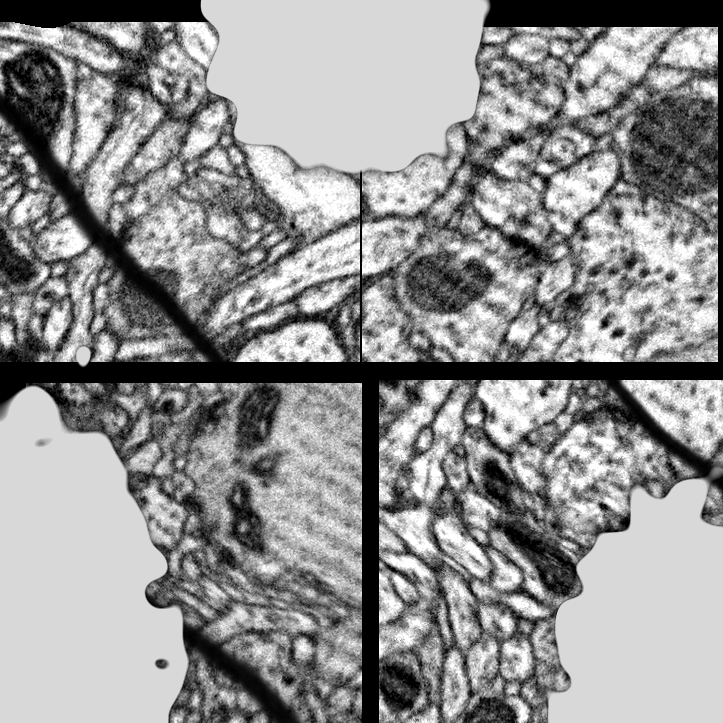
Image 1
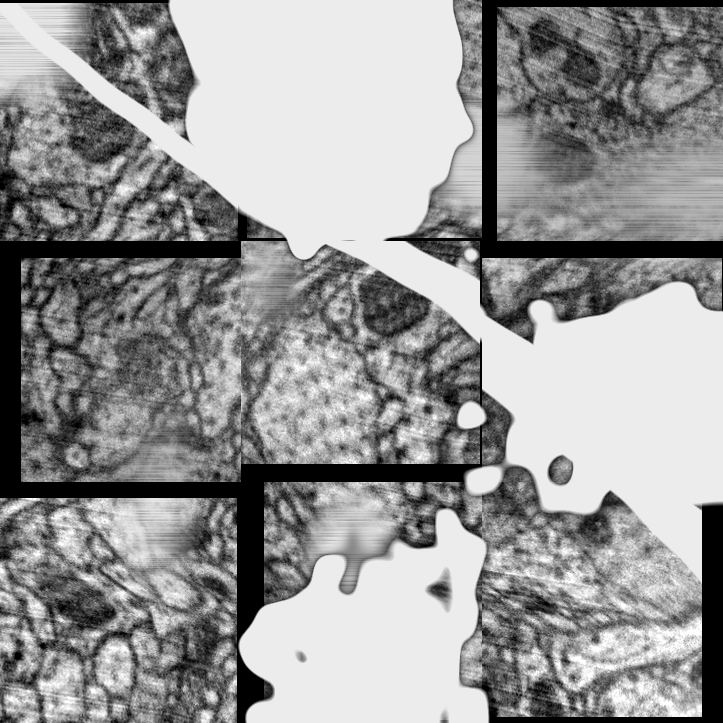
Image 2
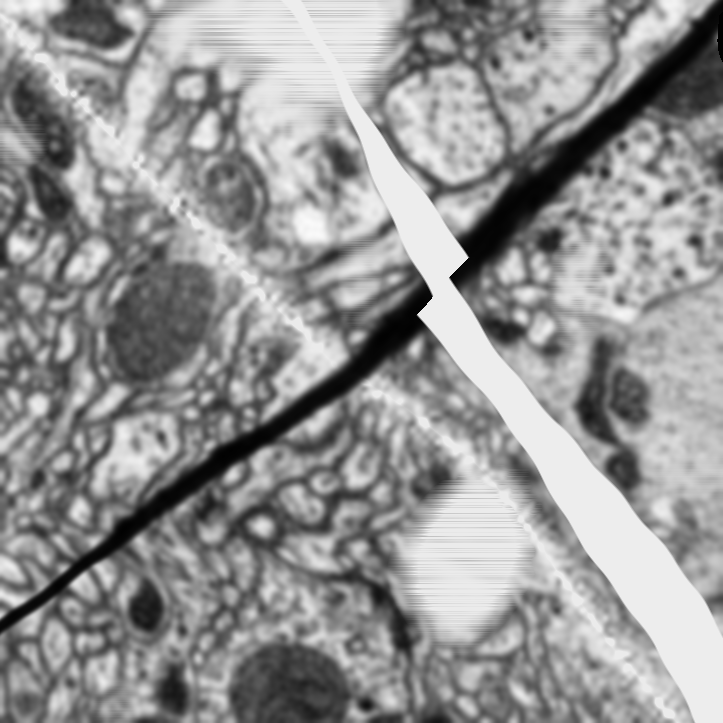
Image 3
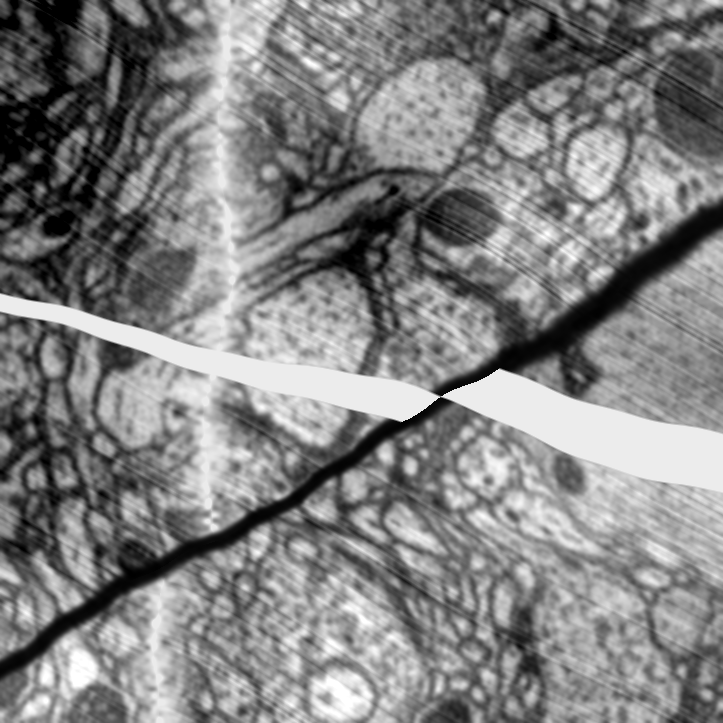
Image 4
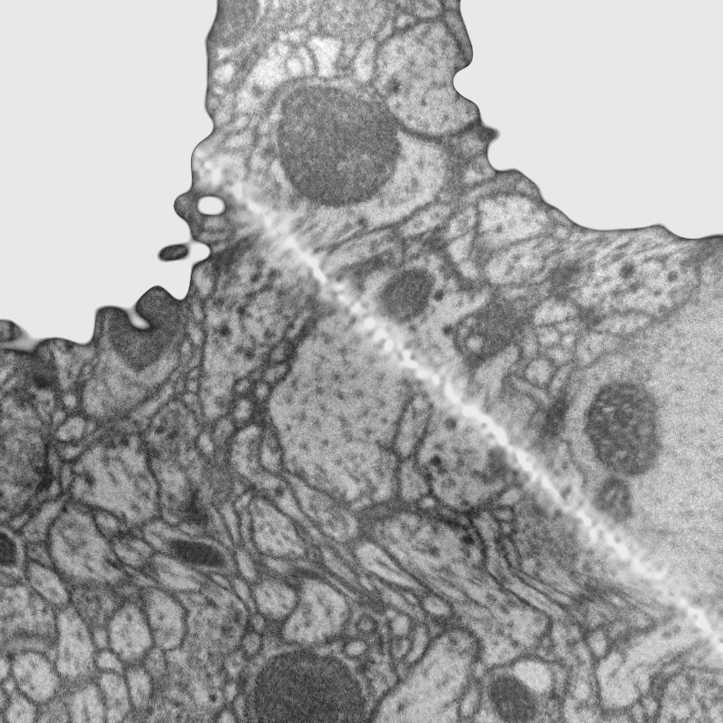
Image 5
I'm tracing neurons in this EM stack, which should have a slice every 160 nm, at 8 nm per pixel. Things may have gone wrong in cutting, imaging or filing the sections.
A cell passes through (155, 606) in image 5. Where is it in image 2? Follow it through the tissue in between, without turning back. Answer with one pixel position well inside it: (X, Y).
(143, 640)

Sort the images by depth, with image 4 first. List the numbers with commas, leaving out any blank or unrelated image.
4, 1, 3, 5, 2

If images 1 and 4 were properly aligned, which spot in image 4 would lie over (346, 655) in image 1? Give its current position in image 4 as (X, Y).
(689, 609)

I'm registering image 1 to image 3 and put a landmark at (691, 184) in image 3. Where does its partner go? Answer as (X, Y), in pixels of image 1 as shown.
(697, 252)

